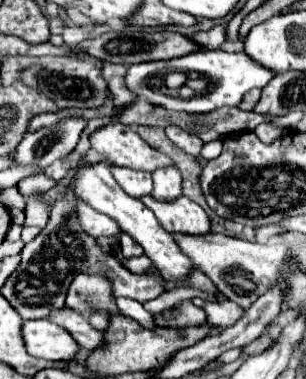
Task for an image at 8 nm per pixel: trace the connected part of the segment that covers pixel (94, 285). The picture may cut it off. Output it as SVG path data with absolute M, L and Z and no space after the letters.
M77 274L75 292L67 292L65 306L75 308L79 312L93 312L95 308L105 306L111 314L119 314L111 296L111 282L103 276Z

